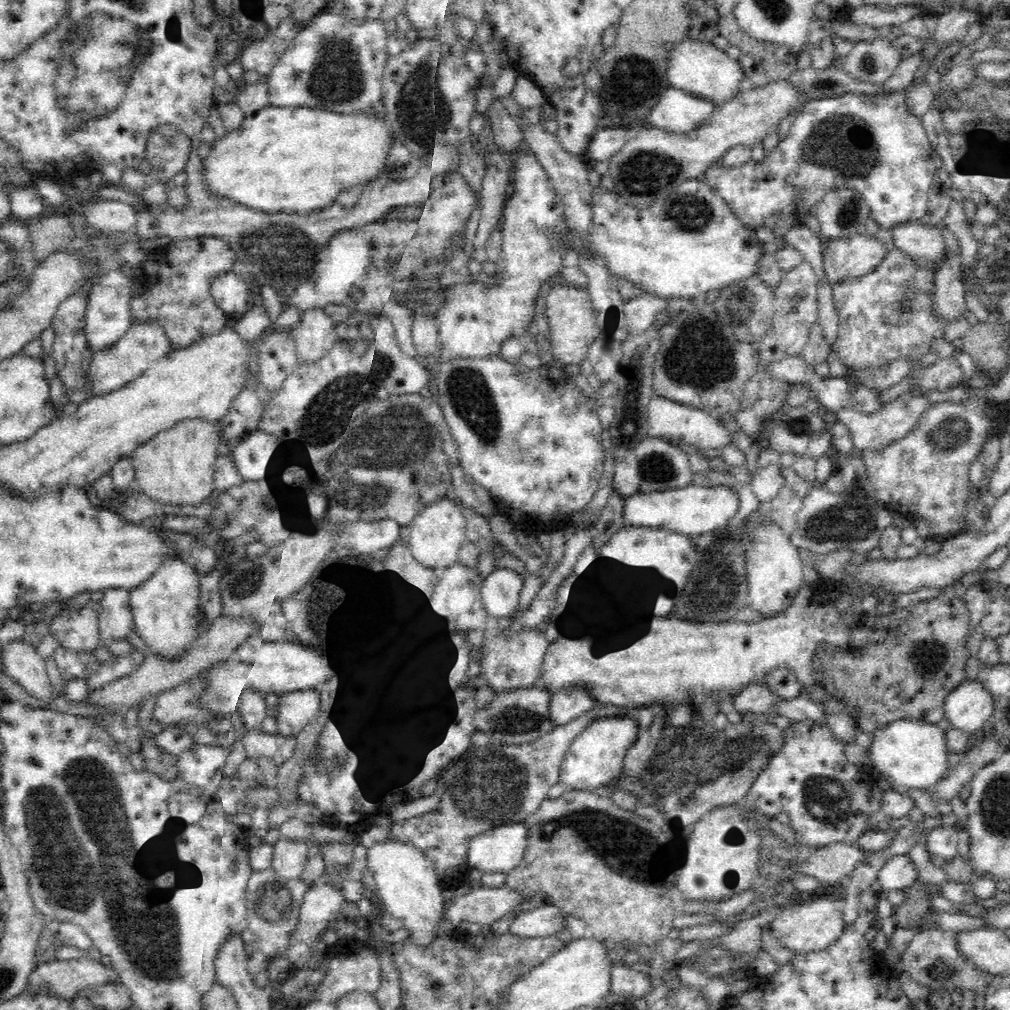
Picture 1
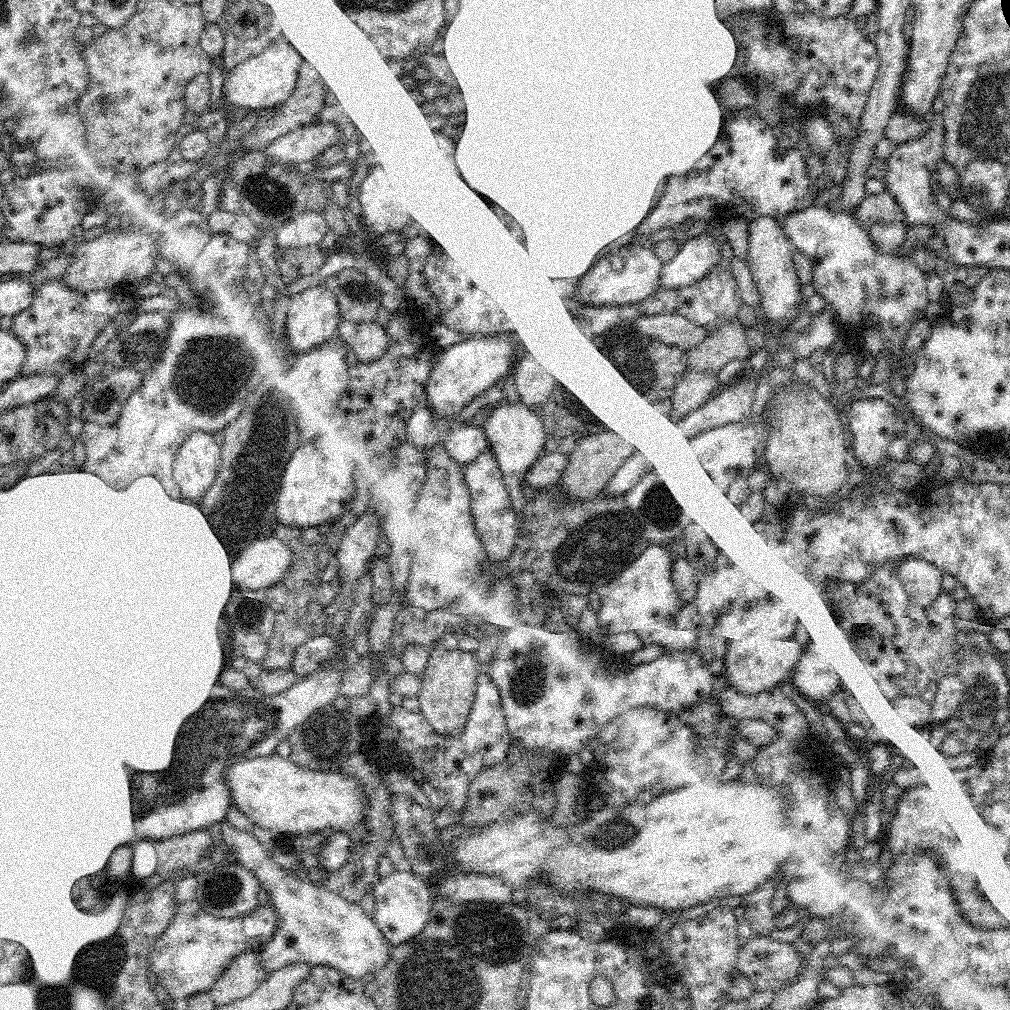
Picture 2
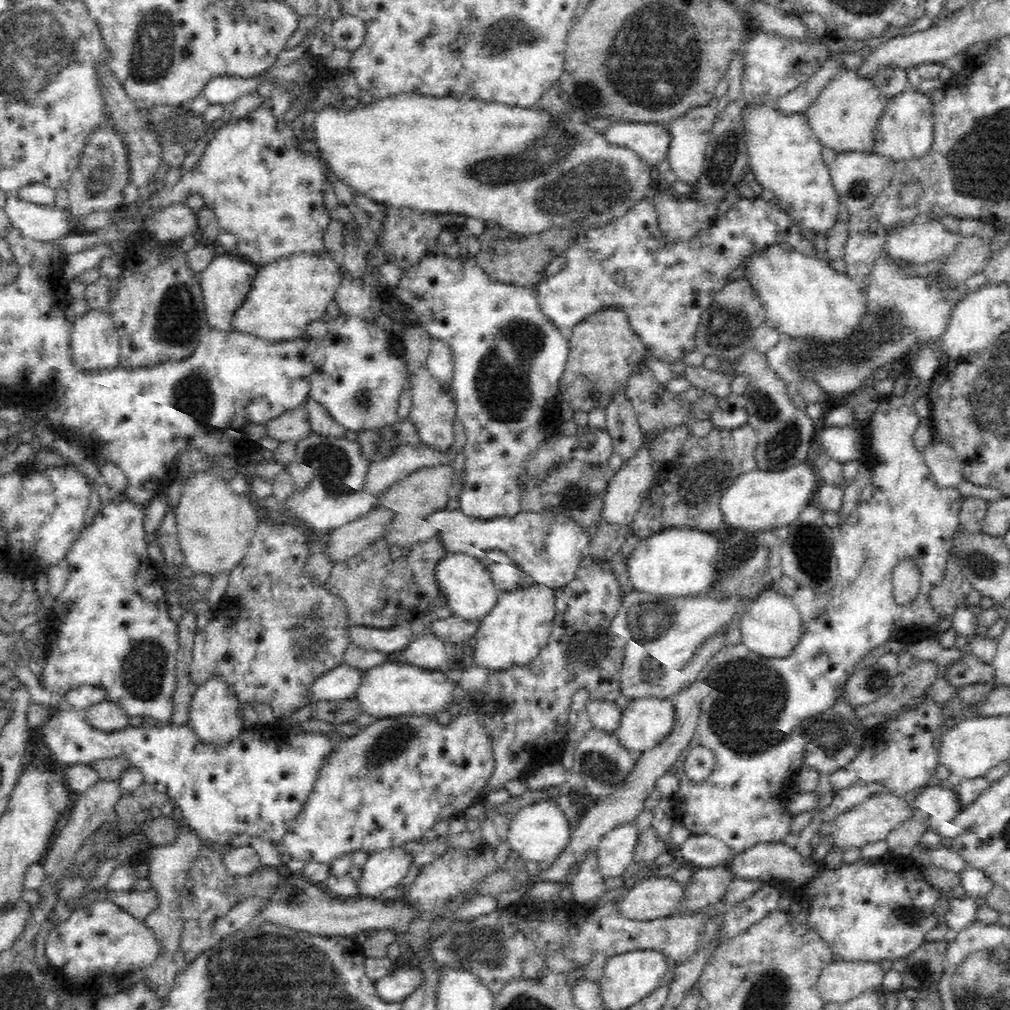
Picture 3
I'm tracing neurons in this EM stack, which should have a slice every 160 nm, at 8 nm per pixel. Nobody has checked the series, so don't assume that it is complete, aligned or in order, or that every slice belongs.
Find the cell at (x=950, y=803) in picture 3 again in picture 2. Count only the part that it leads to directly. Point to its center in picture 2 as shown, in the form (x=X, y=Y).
(x=15, y=296)

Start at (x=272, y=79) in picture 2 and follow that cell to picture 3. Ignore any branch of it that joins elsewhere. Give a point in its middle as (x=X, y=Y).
(x=629, y=977)

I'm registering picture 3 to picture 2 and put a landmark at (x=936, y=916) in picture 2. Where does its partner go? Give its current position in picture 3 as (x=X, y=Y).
(x=154, y=16)

